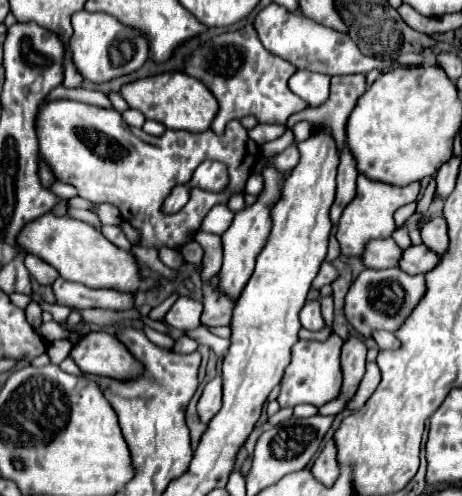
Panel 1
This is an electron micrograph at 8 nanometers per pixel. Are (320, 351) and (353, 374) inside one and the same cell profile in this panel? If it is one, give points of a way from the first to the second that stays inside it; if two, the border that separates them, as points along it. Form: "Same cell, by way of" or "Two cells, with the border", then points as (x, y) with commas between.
Two cells, with the border (318, 409), (326, 402), (337, 398), (337, 395), (340, 394), (343, 380), (340, 362), (343, 341)

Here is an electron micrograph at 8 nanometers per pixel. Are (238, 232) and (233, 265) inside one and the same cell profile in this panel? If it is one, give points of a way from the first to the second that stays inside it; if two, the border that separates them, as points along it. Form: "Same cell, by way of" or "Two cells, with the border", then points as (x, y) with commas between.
Same cell, by way of (232, 249)

